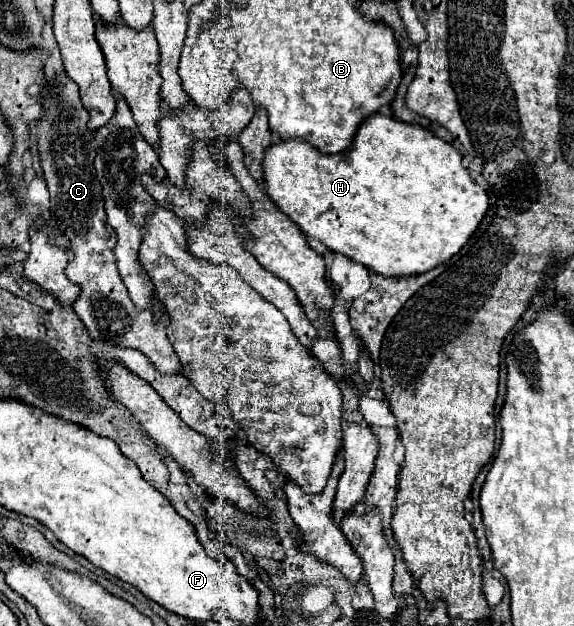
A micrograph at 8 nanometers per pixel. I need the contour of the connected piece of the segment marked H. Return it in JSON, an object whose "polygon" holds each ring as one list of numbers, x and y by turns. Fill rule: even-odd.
{"polygon":[[371,114,369,118,365,118,361,122,361,126,355,132,355,140,351,144,351,150,345,150,341,154,323,154,319,152,315,146,307,144,307,140,299,140,299,138,287,138,287,140,279,140,275,144,271,144,271,148,267,148,265,158,263,158,263,188,269,194,269,198,295,222,299,224,299,228,311,236,317,238,319,242,323,242,329,250,343,254,375,272,381,272,383,276,413,276,413,274,423,274,443,262,447,262,453,254,457,254,463,244,469,240,469,236,477,230,479,222,483,220,487,206,489,206,489,198,487,192,469,176,469,170,461,164,461,154,445,140,441,140,439,136,435,136,431,130,417,126,417,124,403,124,401,120,383,116,383,114]]}

